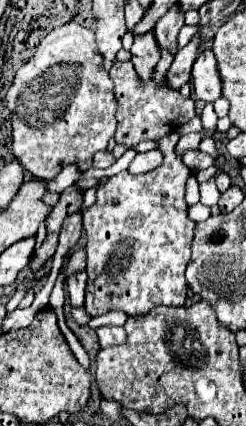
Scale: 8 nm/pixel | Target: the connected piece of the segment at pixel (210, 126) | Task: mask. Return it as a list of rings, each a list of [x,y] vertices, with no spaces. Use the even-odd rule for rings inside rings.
[[[206,103],[202,113],[201,113],[201,121],[203,125],[203,133],[201,133],[202,137],[211,137],[217,131],[217,121],[218,117],[215,112],[213,112],[213,103]]]

